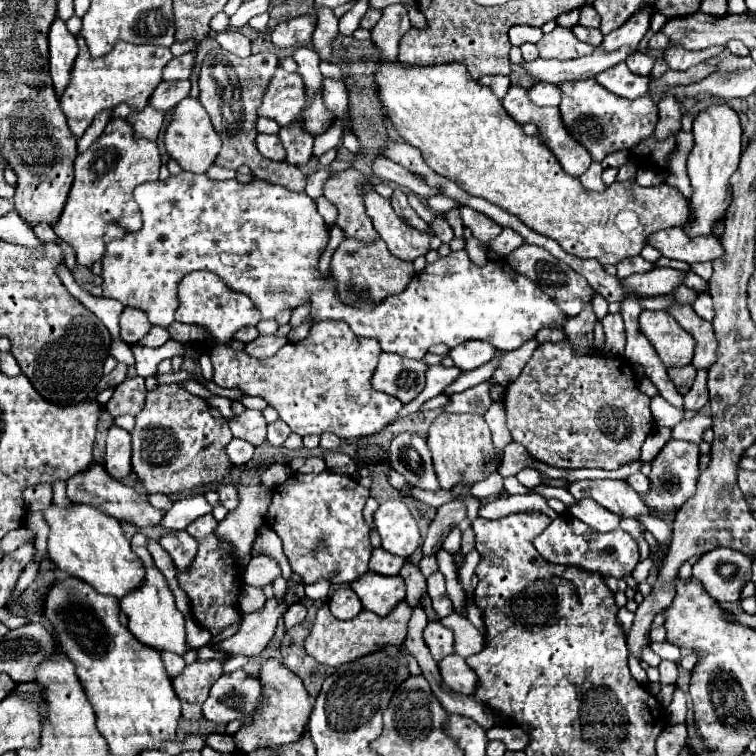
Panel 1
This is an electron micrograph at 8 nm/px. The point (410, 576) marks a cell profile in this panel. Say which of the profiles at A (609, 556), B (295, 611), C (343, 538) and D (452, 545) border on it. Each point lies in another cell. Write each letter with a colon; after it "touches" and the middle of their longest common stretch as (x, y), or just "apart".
A: apart
B: apart
C: apart
D: apart

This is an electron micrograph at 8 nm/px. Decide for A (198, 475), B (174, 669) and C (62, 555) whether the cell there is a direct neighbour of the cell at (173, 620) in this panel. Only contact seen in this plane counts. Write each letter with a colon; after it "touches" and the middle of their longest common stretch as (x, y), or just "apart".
A: apart
B: touches (171, 652)
C: touches (144, 576)

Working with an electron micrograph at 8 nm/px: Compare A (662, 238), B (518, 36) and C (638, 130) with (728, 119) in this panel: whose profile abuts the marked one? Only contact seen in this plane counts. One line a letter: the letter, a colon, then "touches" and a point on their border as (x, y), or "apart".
A: touches (695, 235)
B: apart
C: apart

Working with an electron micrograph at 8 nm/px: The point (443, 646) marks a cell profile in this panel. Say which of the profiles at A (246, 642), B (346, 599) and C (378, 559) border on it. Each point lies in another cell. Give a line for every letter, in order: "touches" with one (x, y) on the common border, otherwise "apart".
A: apart
B: apart
C: apart

